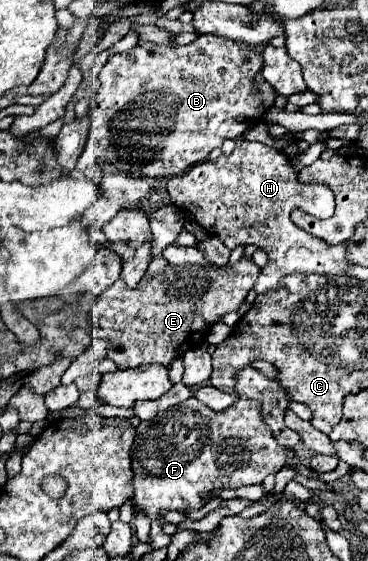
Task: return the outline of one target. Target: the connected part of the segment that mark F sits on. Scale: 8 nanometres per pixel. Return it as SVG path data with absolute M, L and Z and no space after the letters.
M190 397L180 405L162 411L150 421L140 421L136 427L136 437L132 443L132 505L134 513L142 511L152 523L160 523L162 531L176 531L176 523L168 523L162 511L184 511L204 507L206 497L216 489L236 489L252 483L262 483L266 475L278 473L286 465L288 449L278 445L270 433L270 427L262 423L260 405L252 399L240 397L230 409L216 413L210 407L202 405L198 399Z

